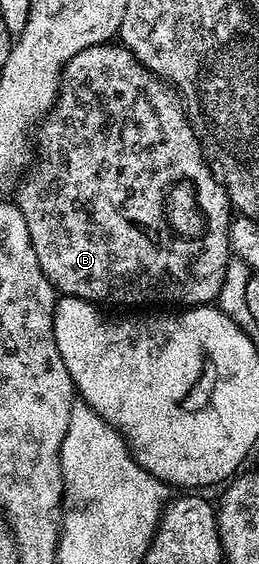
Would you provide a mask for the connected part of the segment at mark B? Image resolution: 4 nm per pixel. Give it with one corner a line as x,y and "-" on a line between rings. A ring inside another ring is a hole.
114,43
94,44
81,50
63,68
59,78
59,99
43,117
37,128
37,156
39,161
30,169
31,180
27,180
19,188
17,203
25,218
25,226
29,226
29,238
33,242
33,250
37,254
37,262
55,287
56,293
91,303
107,306
111,297
121,304
179,304
175,306
207,306
218,301
221,282
225,282
227,264
233,258
231,240
227,231
231,228
233,205
227,195
227,189
217,177
211,173
207,160
203,157
203,148
195,137
193,129
187,125
189,119
185,111
184,101
178,92
167,83
154,76
132,52
-
163,182
181,182
177,188
160,190
-
160,196
167,196
169,202
159,202

